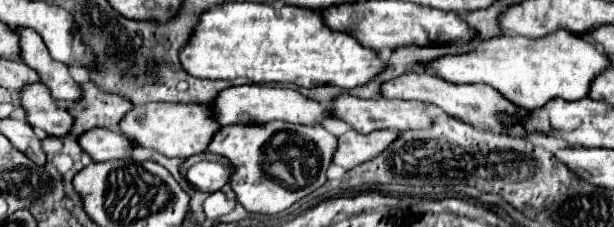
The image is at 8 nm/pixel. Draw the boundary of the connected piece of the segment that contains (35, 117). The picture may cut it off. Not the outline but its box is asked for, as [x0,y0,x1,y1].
[20,84,74,136]

